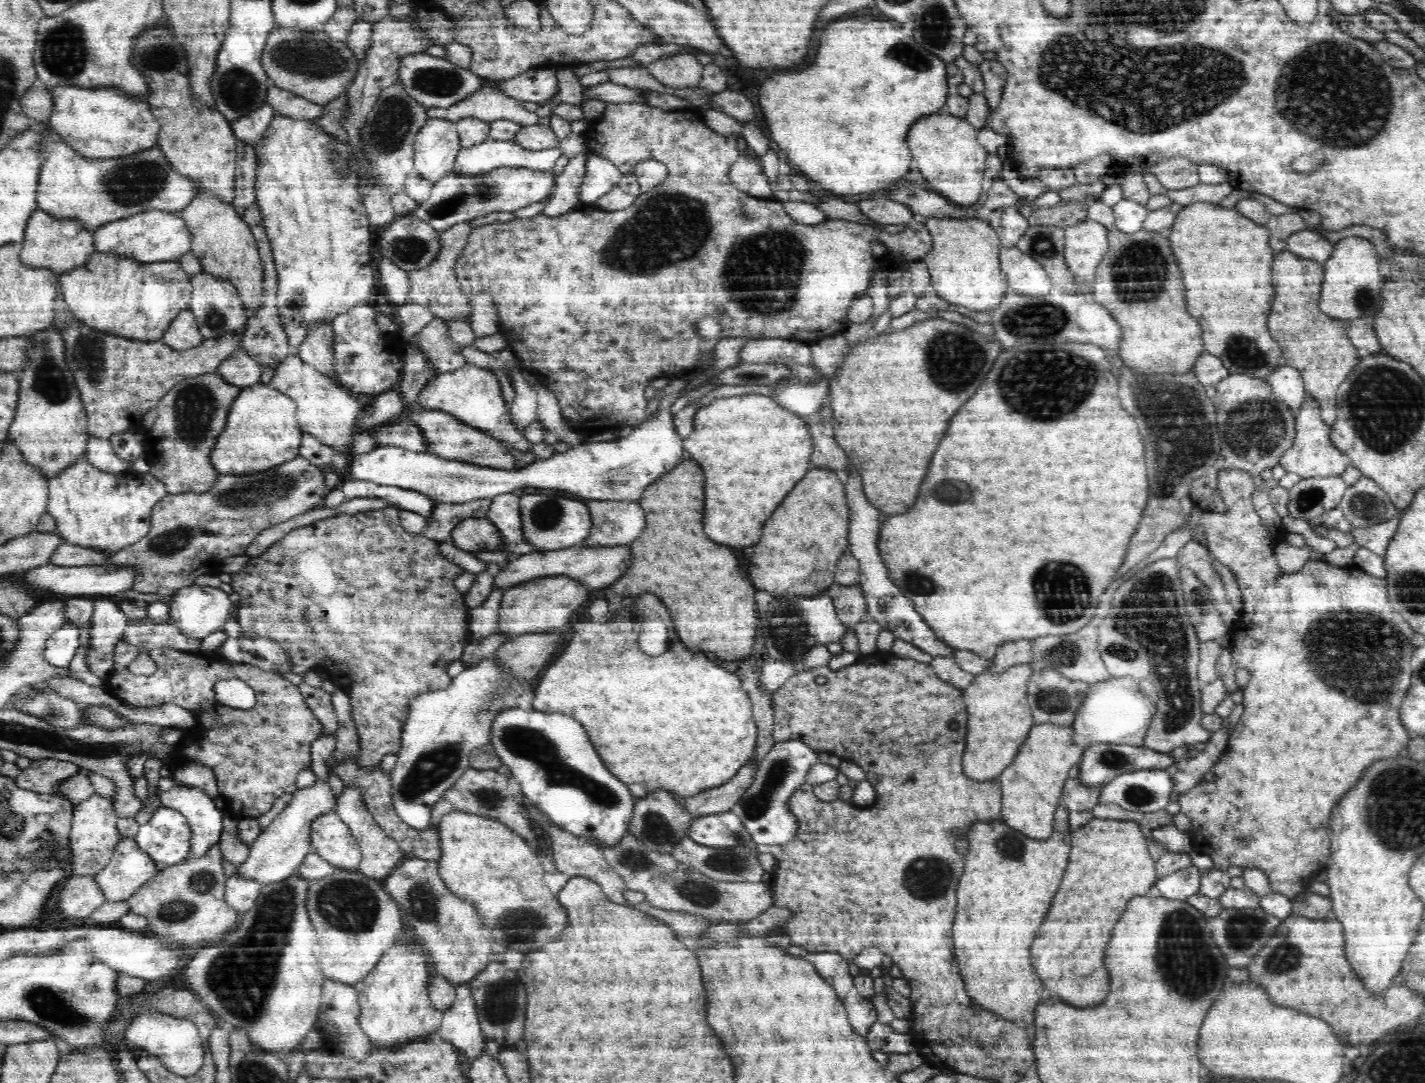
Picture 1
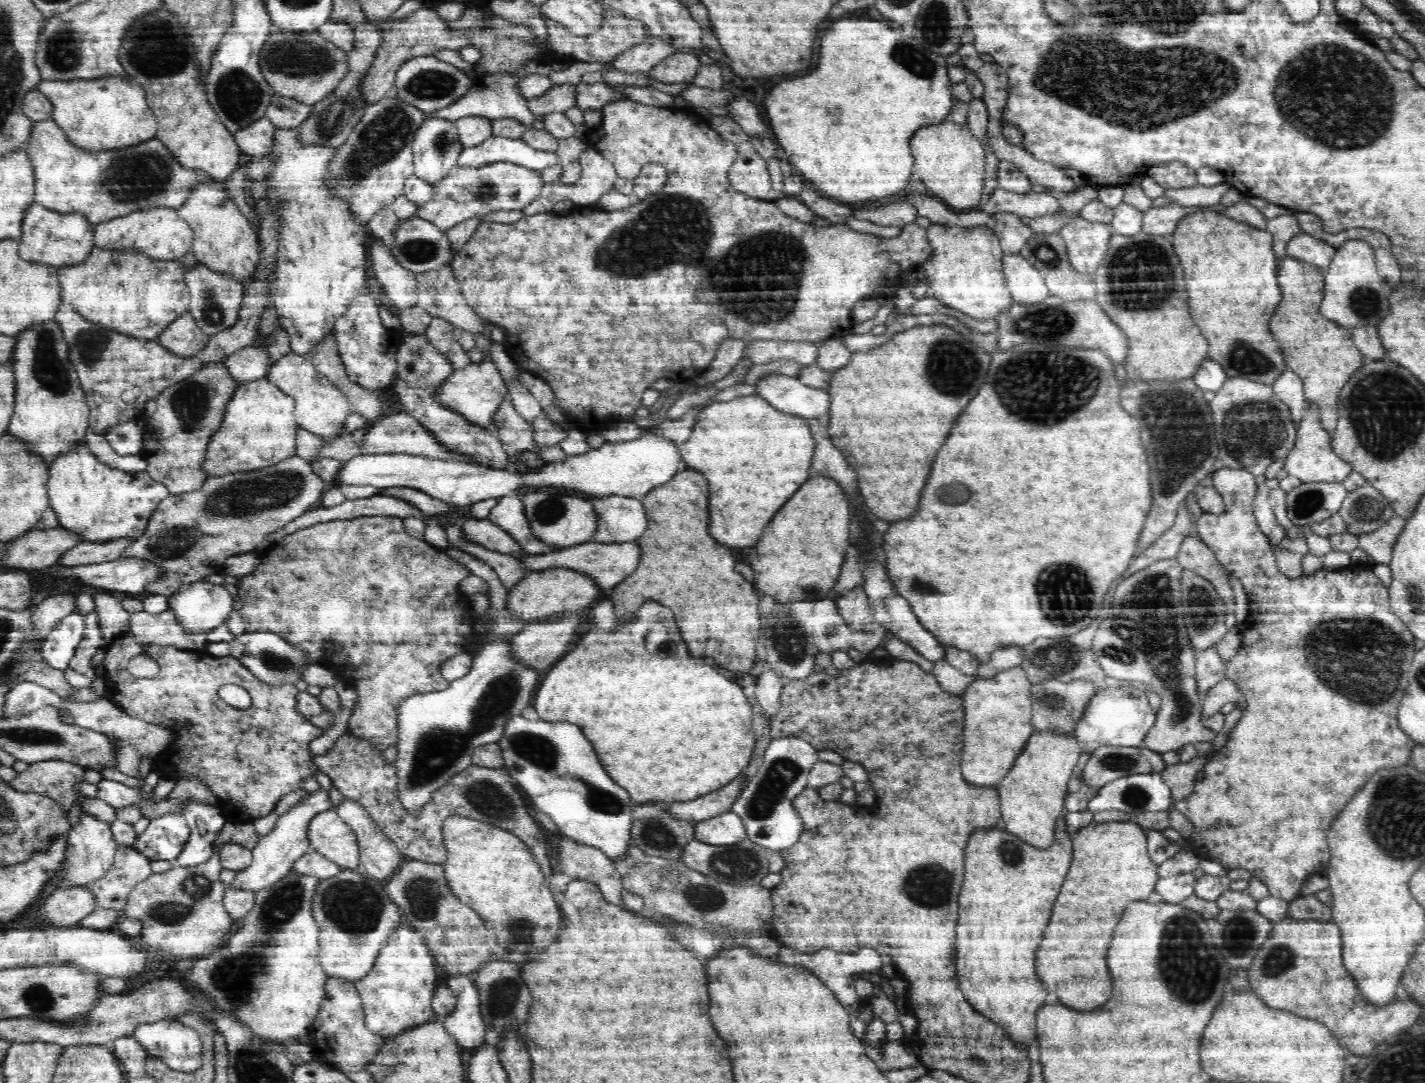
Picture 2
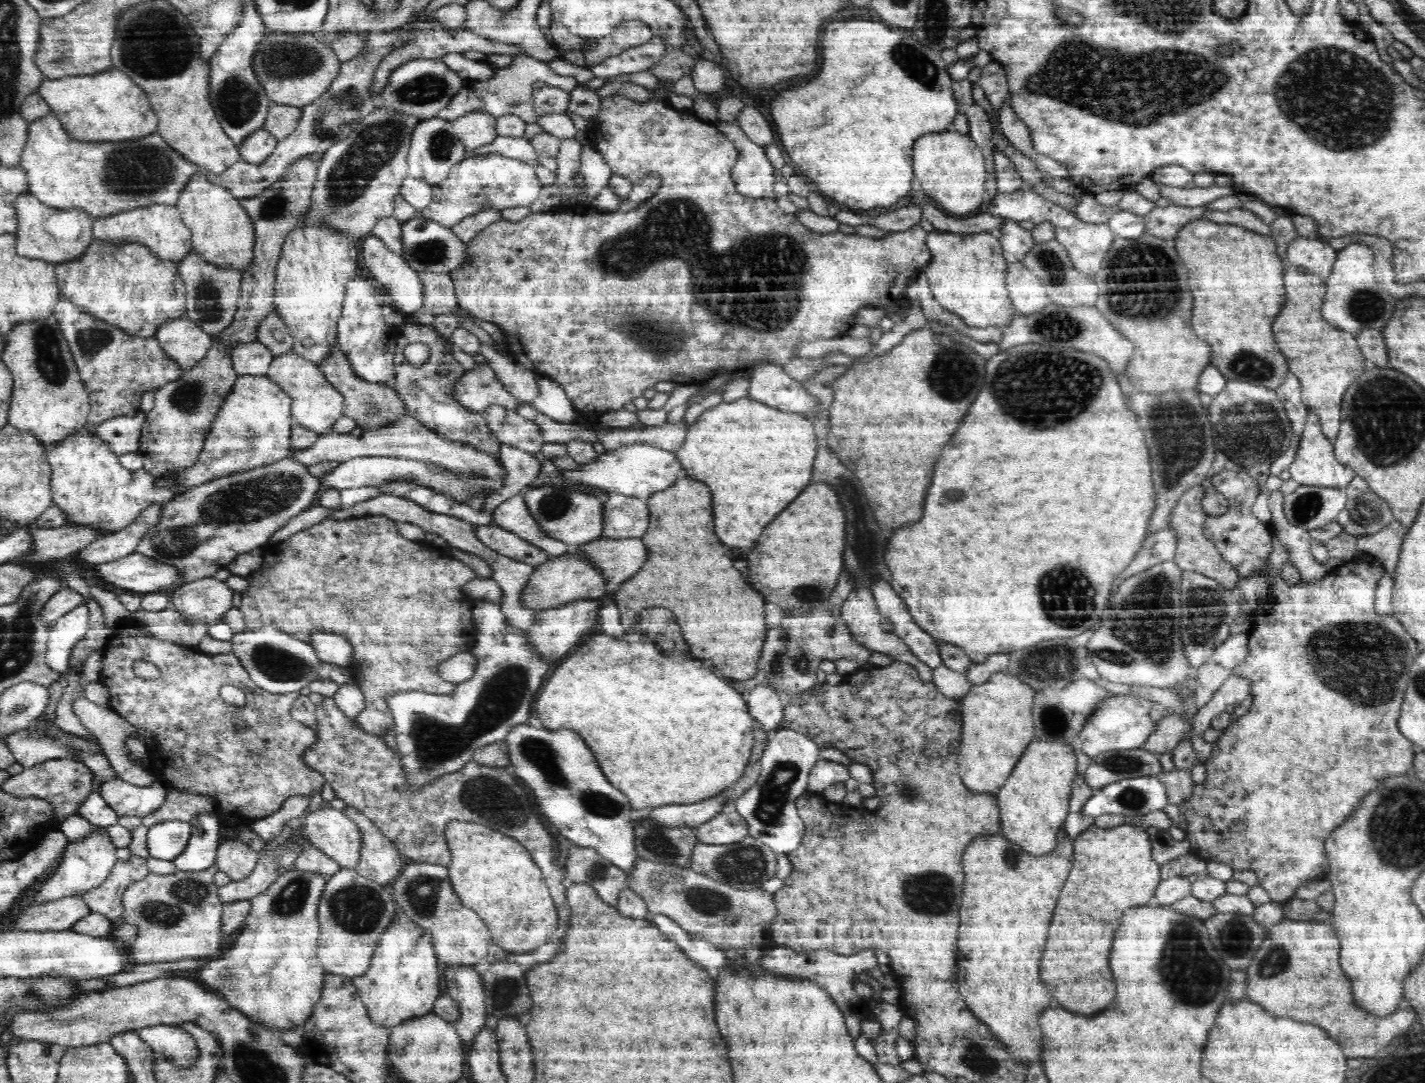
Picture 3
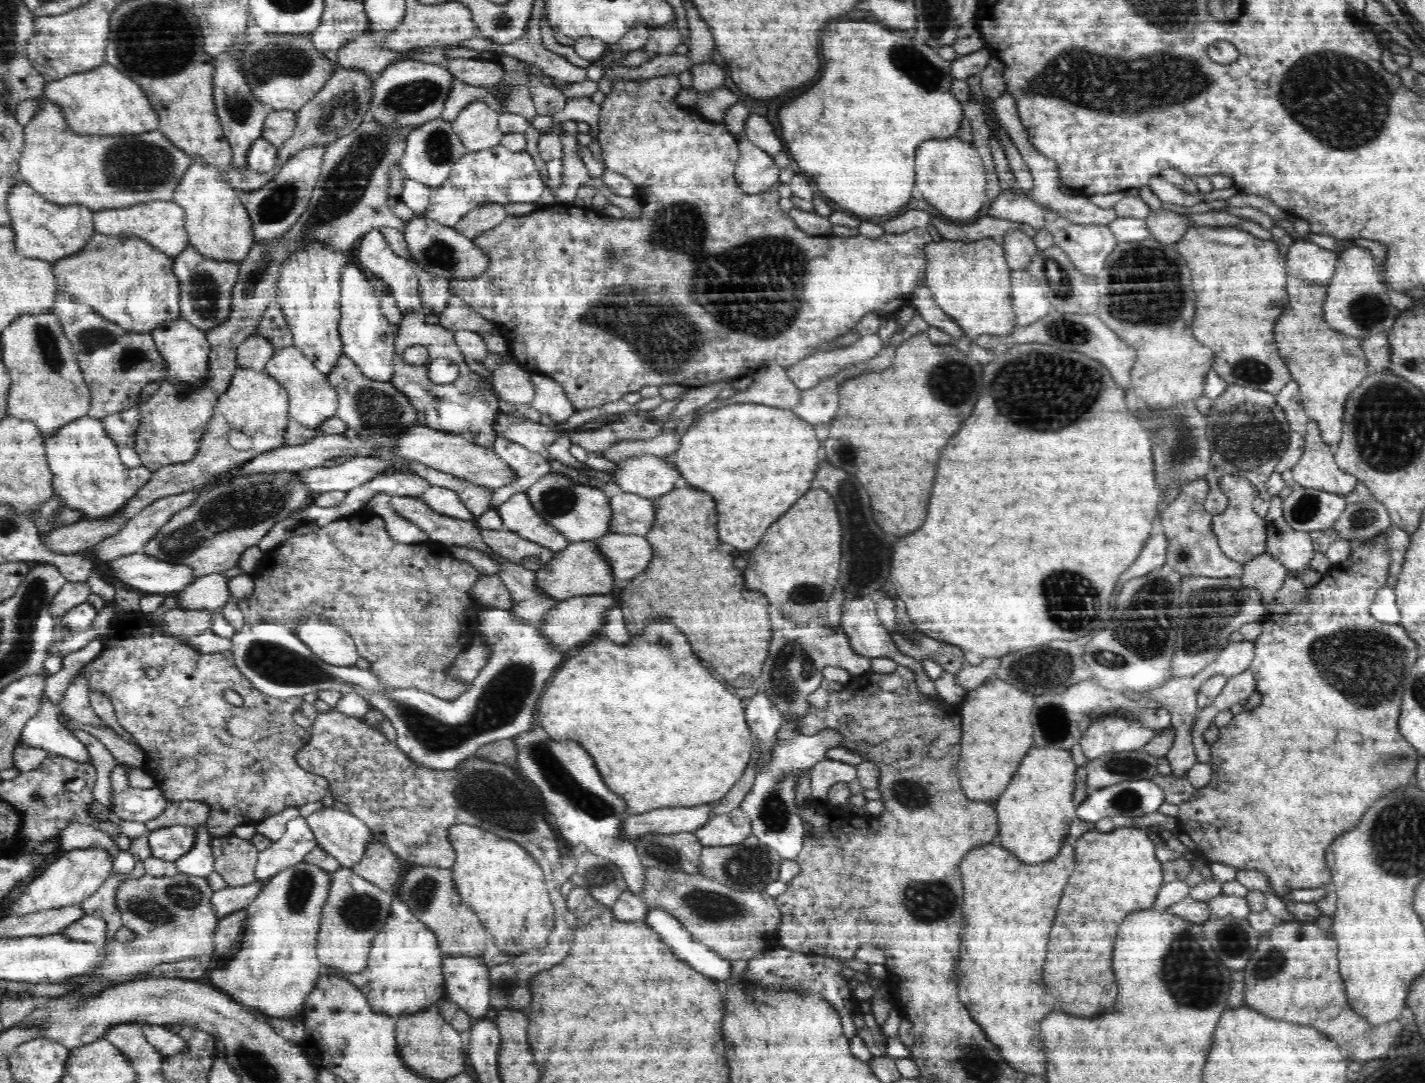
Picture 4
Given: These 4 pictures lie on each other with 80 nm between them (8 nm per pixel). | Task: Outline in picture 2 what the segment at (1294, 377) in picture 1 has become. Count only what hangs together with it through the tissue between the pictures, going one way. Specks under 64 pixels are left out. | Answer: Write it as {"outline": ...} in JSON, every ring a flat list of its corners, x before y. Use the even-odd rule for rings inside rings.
{"outline":[[1287,368,1272,385,1278,398,1290,409,1293,423,1298,427,1304,410,1310,404,1304,396,1302,379]]}

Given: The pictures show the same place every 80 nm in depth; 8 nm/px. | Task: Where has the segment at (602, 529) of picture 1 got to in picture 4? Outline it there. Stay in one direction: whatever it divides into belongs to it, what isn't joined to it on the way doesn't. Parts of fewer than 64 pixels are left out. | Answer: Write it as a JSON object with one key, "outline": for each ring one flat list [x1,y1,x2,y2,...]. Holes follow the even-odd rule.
{"outline":[[619,492,610,498,610,508,610,534,646,537,654,524,654,503,651,499]]}

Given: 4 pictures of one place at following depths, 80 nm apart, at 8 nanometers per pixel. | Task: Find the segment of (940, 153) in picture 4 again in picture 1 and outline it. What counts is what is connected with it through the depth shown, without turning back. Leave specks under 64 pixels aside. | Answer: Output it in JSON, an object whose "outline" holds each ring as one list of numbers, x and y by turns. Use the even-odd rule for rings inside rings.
{"outline":[[947,110,919,118,911,126,908,132,911,156,914,156,918,170,931,190,952,203,976,207,976,201,982,192,982,178,988,157,984,148,978,144,977,130,966,118,954,117]]}

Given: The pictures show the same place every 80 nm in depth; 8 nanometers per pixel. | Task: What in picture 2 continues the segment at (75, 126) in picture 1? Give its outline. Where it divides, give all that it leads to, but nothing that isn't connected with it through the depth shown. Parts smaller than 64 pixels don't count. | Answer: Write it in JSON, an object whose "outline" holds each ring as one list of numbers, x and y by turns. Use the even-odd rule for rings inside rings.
{"outline":[[98,79,92,82,43,82,37,90,52,103,52,121,80,151,108,153,140,147,157,136,158,122,144,90,134,81]]}

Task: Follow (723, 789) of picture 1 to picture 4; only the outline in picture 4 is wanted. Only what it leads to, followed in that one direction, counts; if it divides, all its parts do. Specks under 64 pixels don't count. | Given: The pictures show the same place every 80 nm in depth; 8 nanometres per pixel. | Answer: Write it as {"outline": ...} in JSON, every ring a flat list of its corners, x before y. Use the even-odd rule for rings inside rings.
{"outline":[[698,804,690,808,668,807,650,810,644,814,630,815,624,820,625,836,634,843,644,833,681,833,695,832,710,820,711,804]]}

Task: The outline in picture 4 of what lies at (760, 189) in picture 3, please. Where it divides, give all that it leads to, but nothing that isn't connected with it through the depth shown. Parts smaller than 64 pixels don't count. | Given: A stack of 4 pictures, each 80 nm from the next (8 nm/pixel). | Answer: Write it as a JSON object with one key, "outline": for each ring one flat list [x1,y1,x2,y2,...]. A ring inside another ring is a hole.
{"outline":[[736,136,740,159,734,170,734,178,742,191,758,194,774,187,779,182,781,168,764,150,754,145,745,136]]}

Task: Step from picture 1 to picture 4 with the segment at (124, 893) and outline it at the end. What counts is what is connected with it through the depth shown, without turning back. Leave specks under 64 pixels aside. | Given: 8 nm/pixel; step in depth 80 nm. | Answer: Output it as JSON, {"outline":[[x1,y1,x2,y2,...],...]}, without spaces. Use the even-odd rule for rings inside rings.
{"outline":[[143,861,135,862,134,868,127,872,113,872,92,896,82,900,81,907,86,915,98,915,106,921,107,943,115,942,115,934,122,928,121,911,117,908,116,894,120,884,130,879,140,879,146,874]]}

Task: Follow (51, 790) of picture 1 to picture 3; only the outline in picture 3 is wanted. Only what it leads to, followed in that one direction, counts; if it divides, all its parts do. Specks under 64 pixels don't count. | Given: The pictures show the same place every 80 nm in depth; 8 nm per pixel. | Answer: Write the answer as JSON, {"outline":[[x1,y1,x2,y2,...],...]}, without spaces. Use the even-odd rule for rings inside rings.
{"outline":[[70,758,50,759,32,766,24,768,20,774,7,778,1,788,5,792,12,793,14,796,38,796,48,800,53,805,56,827,50,830,57,830,68,816,79,814,82,802,94,790,94,771,81,762]]}

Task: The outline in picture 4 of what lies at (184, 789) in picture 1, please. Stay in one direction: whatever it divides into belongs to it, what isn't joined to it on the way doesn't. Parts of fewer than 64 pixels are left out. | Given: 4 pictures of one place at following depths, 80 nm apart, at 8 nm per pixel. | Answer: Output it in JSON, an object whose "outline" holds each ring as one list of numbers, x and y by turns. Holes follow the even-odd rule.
{"outline":[[208,820,195,829,195,844,190,852,175,861,179,872,190,876,210,876,214,870,213,840]]}

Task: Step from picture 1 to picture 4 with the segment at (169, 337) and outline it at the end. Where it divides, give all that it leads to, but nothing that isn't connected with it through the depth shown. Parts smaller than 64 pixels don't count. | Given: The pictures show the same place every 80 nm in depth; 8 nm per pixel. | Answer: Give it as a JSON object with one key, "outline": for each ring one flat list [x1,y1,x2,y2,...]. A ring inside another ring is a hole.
{"outline":[[178,318,169,320,155,328,151,332,153,341,157,345,158,352,169,364,169,370,162,382,170,384,182,383,186,385,197,385,203,382,203,376,207,373,208,356,211,346,205,331,196,328,189,320]]}

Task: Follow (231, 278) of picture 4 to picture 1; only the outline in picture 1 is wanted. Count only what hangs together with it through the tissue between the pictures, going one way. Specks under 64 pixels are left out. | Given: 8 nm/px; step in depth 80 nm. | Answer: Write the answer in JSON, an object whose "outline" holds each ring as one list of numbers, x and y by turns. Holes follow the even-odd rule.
{"outline":[[204,270,189,279,192,292,188,309,193,312,199,331,205,339,216,339,222,335,241,333,245,330,248,320,247,312,232,283,219,279]]}

